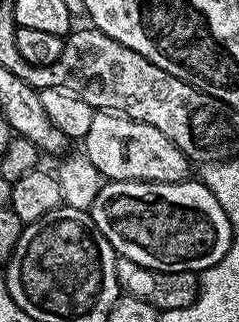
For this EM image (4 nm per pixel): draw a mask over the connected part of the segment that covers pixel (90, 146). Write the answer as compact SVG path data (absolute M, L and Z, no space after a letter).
M98 111L84 140L84 154L106 181L185 183L191 178L191 160L160 129L113 111Z

